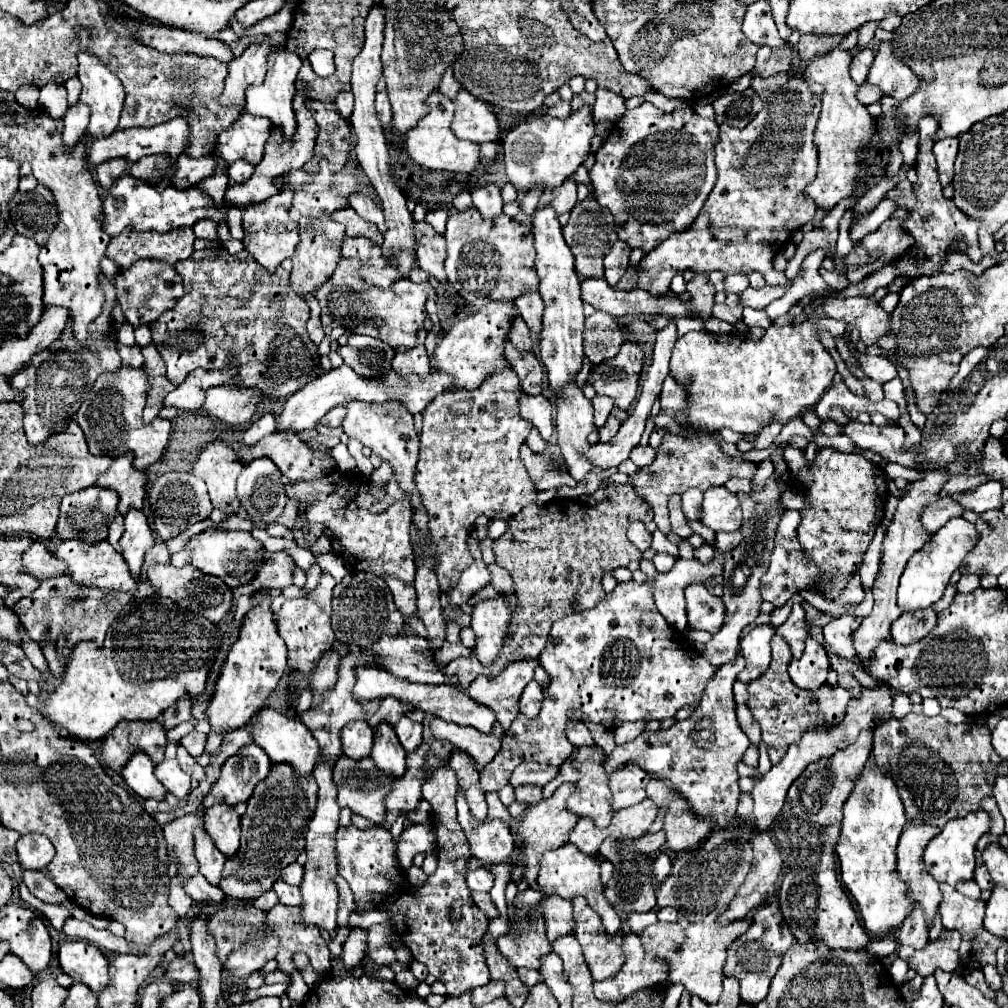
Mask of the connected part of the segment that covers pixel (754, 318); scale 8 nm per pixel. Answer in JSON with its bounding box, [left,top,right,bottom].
[744,307,772,329]

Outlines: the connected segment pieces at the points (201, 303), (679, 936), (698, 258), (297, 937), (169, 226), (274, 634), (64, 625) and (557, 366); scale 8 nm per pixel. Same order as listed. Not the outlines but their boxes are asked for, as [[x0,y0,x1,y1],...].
[[150,247,322,397],[642,817,760,1003],[638,75,824,295],[208,905,330,975],[102,175,226,237],[204,589,288,733],[12,575,132,647],[532,207,586,391]]

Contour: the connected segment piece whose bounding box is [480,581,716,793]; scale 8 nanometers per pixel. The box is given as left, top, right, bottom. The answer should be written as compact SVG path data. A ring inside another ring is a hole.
M636 581L618 583L596 607L556 621L540 663L550 677L542 711L538 719L526 719L522 713L514 719L502 751L480 771L484 793L500 791L508 785L514 767L522 761L562 765L574 751L574 745L564 735L568 709L582 709L588 721L612 731L626 721L666 719L674 717L684 705L698 705L706 683L716 673L694 647L690 653L680 631L676 631L674 639L674 629L654 605L652 585Z

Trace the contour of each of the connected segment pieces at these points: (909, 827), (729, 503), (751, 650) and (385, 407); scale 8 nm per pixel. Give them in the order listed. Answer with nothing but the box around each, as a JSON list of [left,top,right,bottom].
[[898,821,942,923],[702,487,742,531],[738,625,776,683],[342,399,428,535]]

